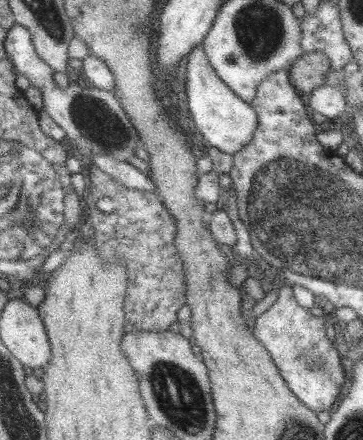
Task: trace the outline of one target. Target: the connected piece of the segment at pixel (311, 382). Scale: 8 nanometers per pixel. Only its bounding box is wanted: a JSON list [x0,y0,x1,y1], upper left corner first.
[252,285,346,412]

